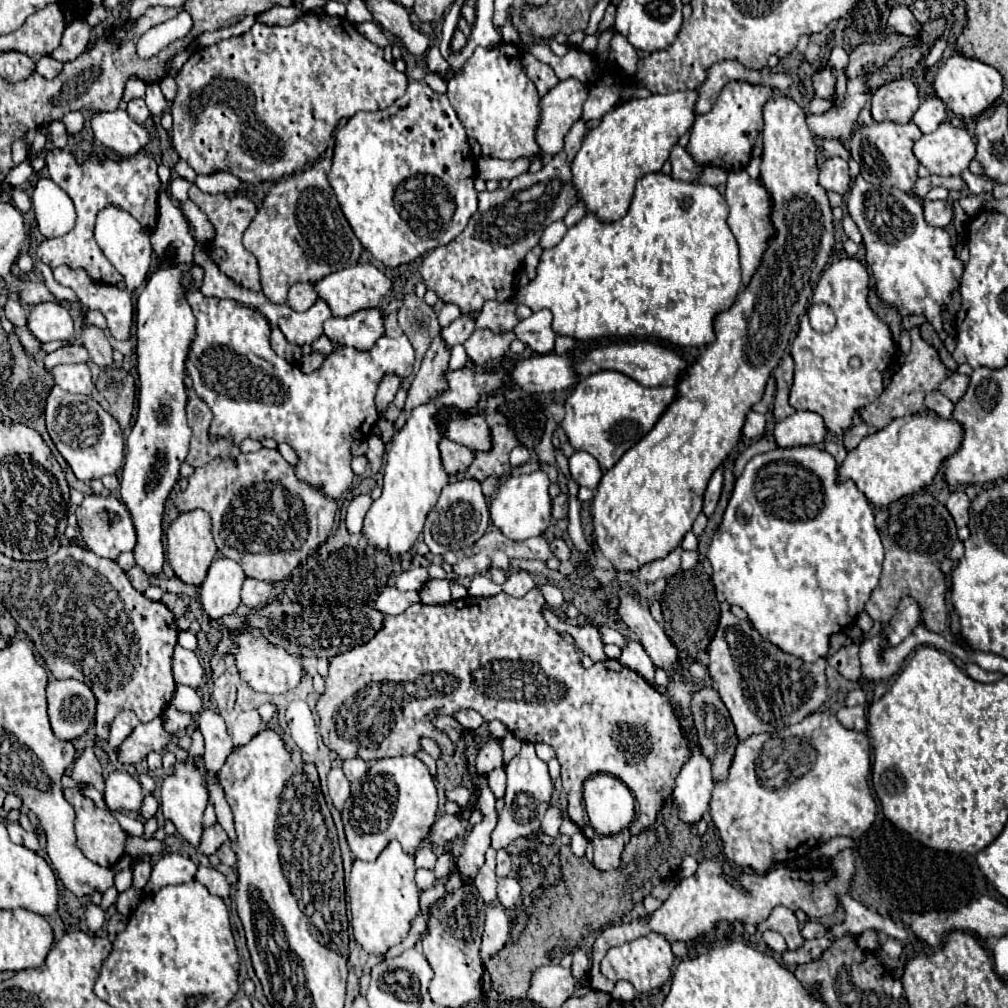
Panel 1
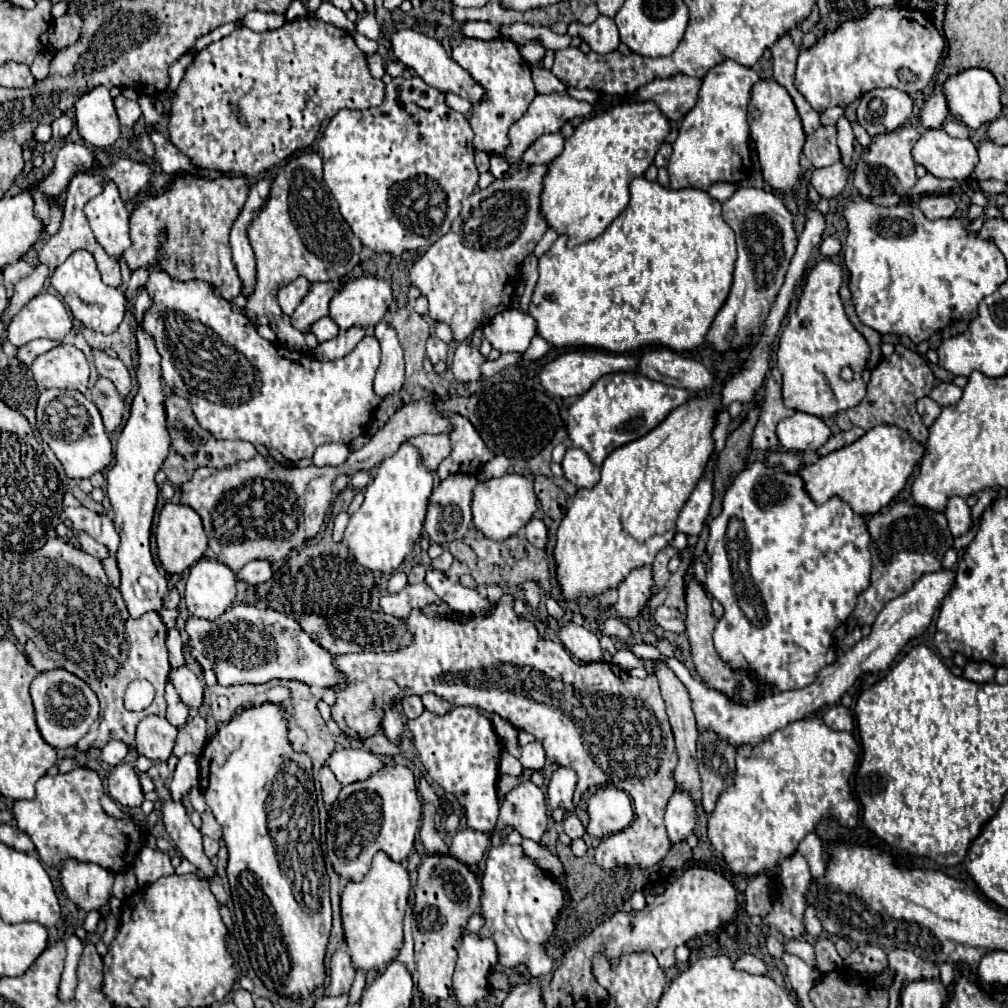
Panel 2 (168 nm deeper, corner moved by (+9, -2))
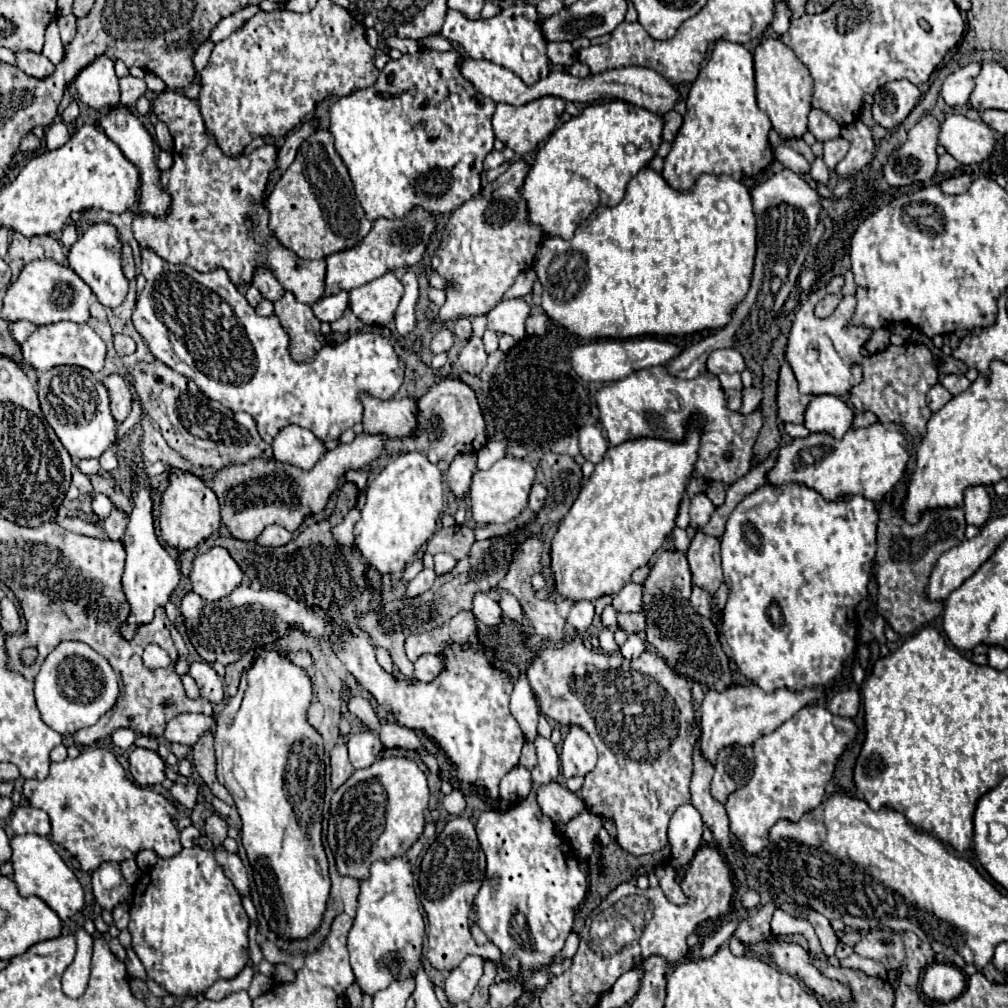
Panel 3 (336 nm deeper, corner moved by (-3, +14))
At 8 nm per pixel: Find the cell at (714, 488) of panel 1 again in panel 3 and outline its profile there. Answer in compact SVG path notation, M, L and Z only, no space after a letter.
M704 492L696 494L690 500L690 526L698 526L698 528L706 526L714 510L716 510L716 506L710 502L710 498Z

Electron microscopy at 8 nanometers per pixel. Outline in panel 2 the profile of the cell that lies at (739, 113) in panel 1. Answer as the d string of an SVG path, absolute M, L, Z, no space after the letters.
M724 60L710 68L702 78L698 100L694 108L684 116L676 142L672 144L674 152L668 162L670 188L700 188L708 190L716 182L738 184L748 178L750 162L750 124L746 116L750 90L760 80L760 76L734 60Z

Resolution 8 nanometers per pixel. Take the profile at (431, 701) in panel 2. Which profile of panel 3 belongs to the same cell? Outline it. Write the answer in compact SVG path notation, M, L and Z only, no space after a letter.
M426 654L426 656L420 656L420 660L414 662L414 668L416 668L416 678L420 682L432 682L444 670L444 662L438 656Z

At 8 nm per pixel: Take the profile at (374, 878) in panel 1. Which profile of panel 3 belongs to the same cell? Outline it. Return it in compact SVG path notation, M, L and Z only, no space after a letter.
M406 856L376 860L370 866L370 876L360 882L358 914L348 934L350 964L362 992L374 996L378 990L388 988L396 976L404 976L408 968L412 968L412 976L416 976L422 940L424 920L420 916L420 904L414 892L410 862Z

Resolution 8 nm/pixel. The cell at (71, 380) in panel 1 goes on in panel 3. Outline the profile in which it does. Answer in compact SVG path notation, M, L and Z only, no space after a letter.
M60 322L40 326L24 344L22 344L24 362L28 362L38 372L46 372L54 366L82 366L90 372L100 372L104 368L106 344L104 340L88 326L88 324L74 324L74 322Z

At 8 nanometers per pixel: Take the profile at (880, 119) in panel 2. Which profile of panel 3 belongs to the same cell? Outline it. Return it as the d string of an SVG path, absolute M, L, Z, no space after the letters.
M894 80L884 84L874 94L872 104L874 120L886 130L892 130L894 126L906 120L906 116L918 104L920 96L922 96L920 88L914 86L910 80Z

